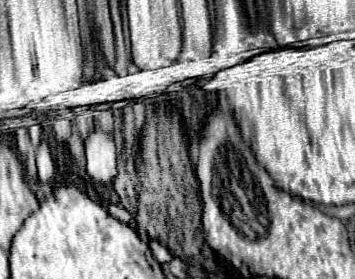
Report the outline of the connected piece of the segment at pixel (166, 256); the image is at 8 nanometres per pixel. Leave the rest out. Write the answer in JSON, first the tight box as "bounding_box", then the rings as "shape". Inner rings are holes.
{"bounding_box":[151,241,173,263],"shape":[[[151,241],[151,251],[159,263],[169,263],[173,258],[169,250],[161,245],[159,241]]]}

